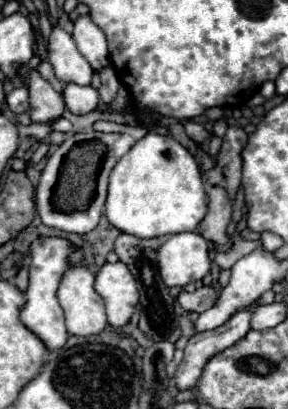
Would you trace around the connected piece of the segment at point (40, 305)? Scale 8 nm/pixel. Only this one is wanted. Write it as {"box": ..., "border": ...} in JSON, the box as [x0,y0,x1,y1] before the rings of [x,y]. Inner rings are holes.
{"box":[21,237,75,349],"border":[[[37,237],[31,243],[31,263],[29,263],[29,287],[25,291],[25,307],[21,311],[21,321],[29,327],[45,345],[47,349],[59,349],[67,343],[69,333],[65,327],[63,309],[57,299],[59,283],[65,271],[71,267],[69,255],[75,251],[75,245],[65,237]]]}

